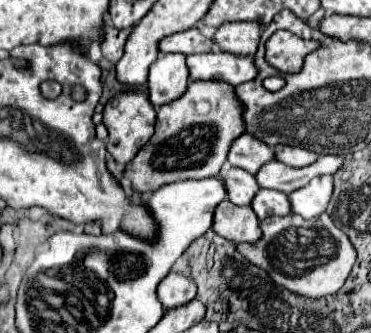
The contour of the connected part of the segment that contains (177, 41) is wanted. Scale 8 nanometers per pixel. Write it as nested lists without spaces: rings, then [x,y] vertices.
[[[196,27],[194,29],[188,29],[188,31],[174,33],[174,35],[168,35],[168,37],[164,37],[158,43],[158,51],[162,51],[162,53],[194,55],[194,53],[210,53],[214,49],[216,49],[214,41],[202,37]]]

